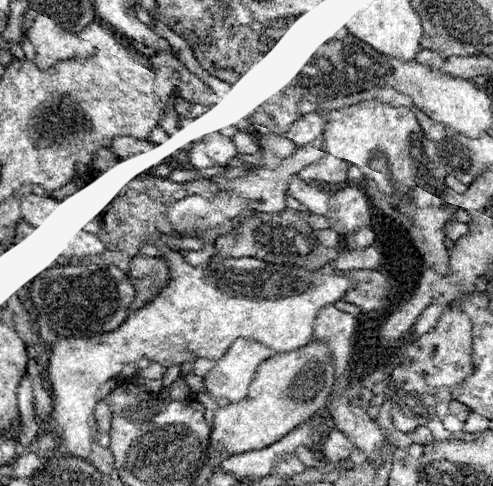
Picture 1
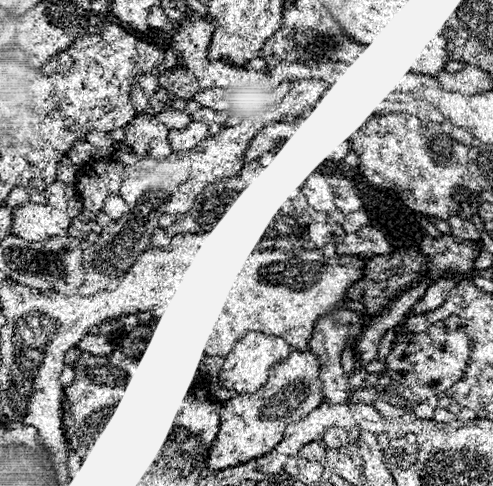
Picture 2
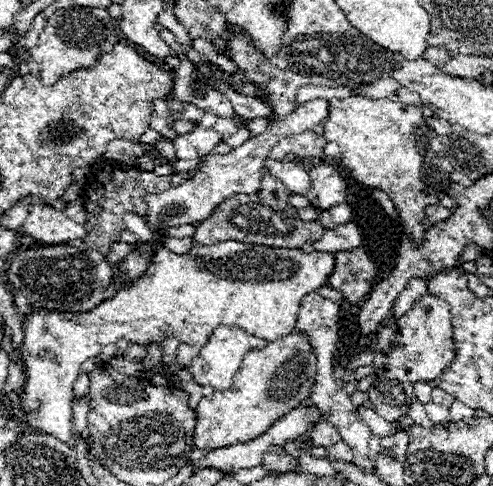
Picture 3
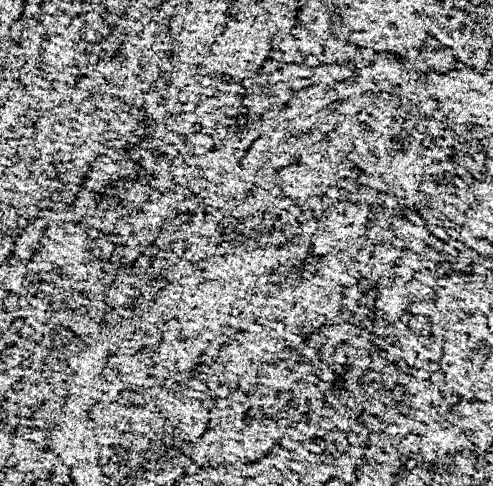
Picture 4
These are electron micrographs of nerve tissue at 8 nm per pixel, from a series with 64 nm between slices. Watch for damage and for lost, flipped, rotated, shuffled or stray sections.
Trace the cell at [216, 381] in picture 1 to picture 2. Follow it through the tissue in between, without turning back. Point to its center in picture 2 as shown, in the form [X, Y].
[245, 369]

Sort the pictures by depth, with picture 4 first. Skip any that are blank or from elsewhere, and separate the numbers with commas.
4, 2, 3, 1

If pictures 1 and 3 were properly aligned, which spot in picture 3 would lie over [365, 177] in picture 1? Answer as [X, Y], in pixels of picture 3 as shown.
[341, 156]

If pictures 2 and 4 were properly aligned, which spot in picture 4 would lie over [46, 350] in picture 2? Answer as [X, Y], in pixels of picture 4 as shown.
[73, 373]

